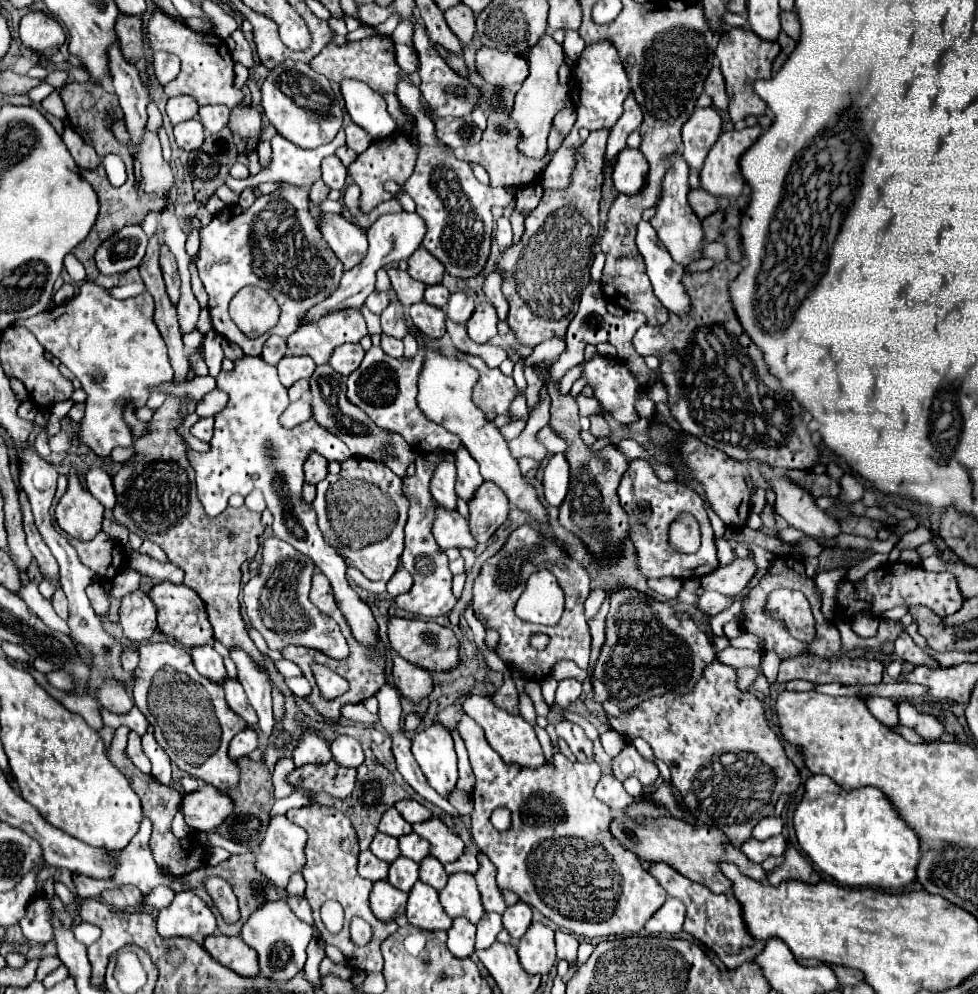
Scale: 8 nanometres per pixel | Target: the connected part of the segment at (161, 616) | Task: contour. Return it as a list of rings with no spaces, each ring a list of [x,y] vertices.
[[[158,583],[150,589],[148,597],[154,601],[156,611],[158,611],[158,627],[164,635],[176,639],[184,647],[204,647],[204,645],[214,645],[214,635],[212,627],[206,615],[206,607],[202,599],[190,587],[186,585],[174,585],[174,583]]]

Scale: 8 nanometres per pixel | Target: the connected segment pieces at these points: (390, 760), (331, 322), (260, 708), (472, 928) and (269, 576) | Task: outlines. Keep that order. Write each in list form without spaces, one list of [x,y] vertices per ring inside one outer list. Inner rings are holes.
[[[386,737],[382,745],[376,745],[376,743],[372,743],[370,747],[372,747],[372,751],[374,751],[376,759],[378,759],[378,761],[380,761],[380,763],[382,763],[382,765],[388,769],[388,771],[396,771],[394,755],[392,755],[392,749],[390,749],[390,737]]]
[[[360,309],[334,311],[318,319],[318,323],[298,327],[298,331],[288,337],[288,349],[294,355],[310,355],[316,365],[322,365],[338,345],[358,343],[364,335],[368,335],[368,329]]]
[[[240,649],[230,651],[232,661],[238,667],[238,681],[248,695],[248,703],[254,707],[258,715],[258,729],[264,735],[272,735],[274,729],[274,715],[272,715],[272,697],[268,675],[254,665],[254,661]]]
[[[458,917],[448,929],[448,949],[454,957],[470,957],[476,943],[476,925]]]
[[[270,537],[262,545],[262,565],[258,573],[244,585],[242,601],[250,623],[262,633],[270,649],[282,651],[286,645],[302,645],[322,651],[332,659],[344,659],[348,655],[348,645],[336,621],[318,611],[308,599],[314,569],[314,561],[308,555],[294,551],[294,547],[276,537]]]

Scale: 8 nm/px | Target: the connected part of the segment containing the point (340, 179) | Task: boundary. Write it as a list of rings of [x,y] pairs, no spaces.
[[[330,155],[322,161],[322,181],[330,189],[344,189],[346,183],[346,167],[336,155]]]

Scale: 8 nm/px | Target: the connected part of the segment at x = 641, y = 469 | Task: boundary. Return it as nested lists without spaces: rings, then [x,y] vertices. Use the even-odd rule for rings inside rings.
[[[634,459],[634,461],[630,461],[630,467],[622,475],[622,483],[618,487],[618,497],[620,497],[622,509],[628,515],[630,541],[636,547],[638,567],[640,567],[642,575],[646,575],[648,579],[650,577],[676,577],[676,579],[684,581],[684,579],[702,577],[702,575],[706,575],[718,567],[714,533],[712,533],[710,519],[706,515],[704,501],[690,485],[682,485],[676,481],[670,481],[670,483],[660,481],[648,461]],[[680,511],[690,511],[700,523],[702,547],[694,555],[674,553],[666,547],[666,531]]]

